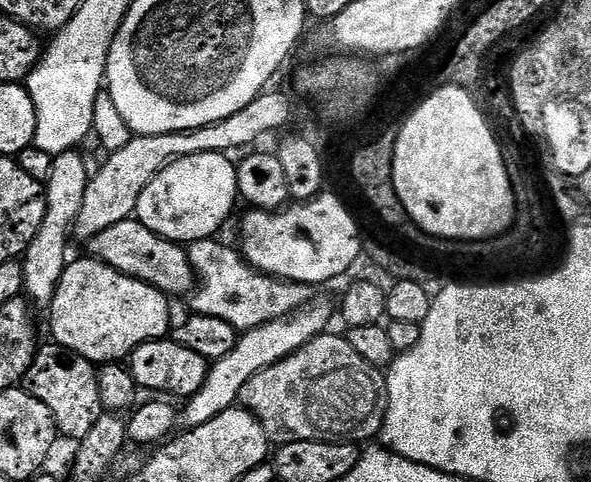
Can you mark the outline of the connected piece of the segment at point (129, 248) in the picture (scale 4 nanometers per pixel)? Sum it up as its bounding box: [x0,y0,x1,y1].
[91,219,194,298]

